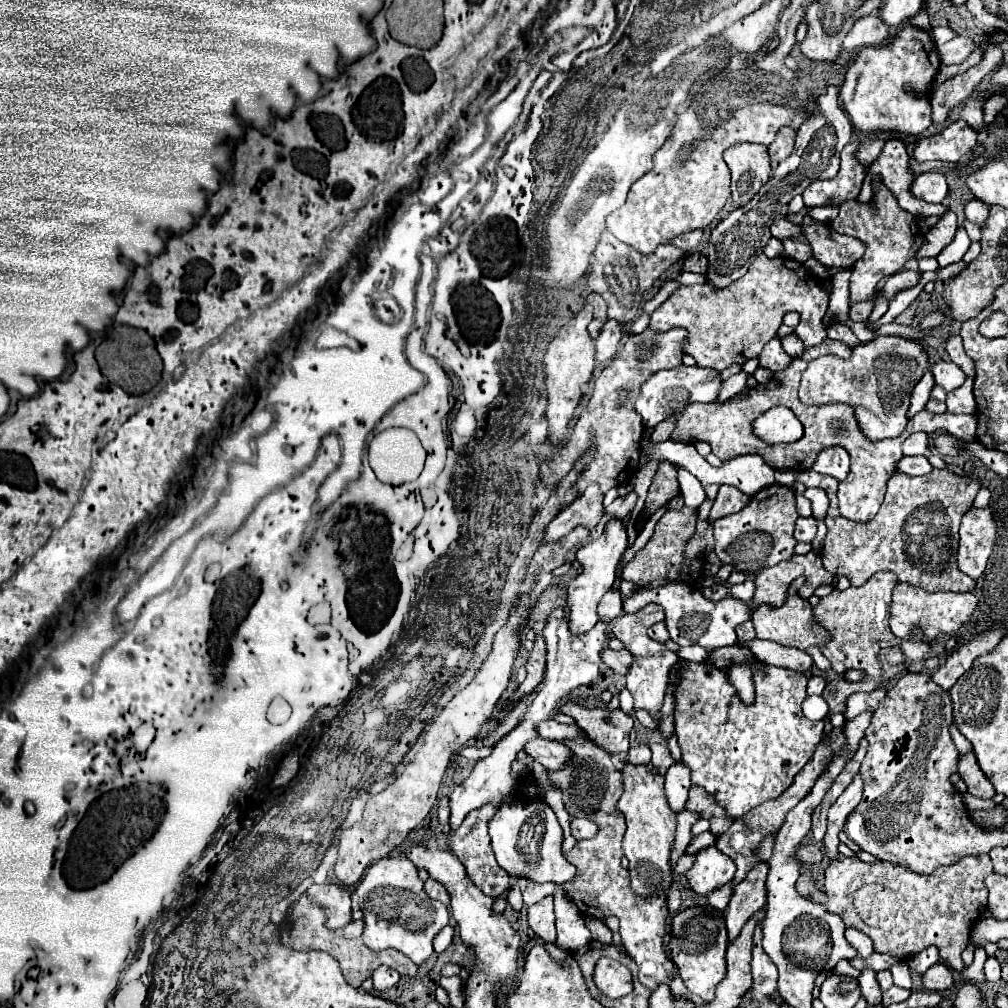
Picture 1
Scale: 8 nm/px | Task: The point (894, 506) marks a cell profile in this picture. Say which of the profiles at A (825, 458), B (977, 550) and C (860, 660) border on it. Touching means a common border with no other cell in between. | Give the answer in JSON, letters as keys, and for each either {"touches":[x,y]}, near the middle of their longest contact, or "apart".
{"A":{"touches":[825,474]},"B":{"touches":[958,548]},"C":{"touches":[874,574]}}

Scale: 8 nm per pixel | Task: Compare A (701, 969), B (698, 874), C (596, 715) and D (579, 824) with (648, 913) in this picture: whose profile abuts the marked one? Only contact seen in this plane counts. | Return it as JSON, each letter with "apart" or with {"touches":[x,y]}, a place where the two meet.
{"A":{"touches":[668,953]},"B":"apart","C":{"touches":[600,746]},"D":{"touches":[592,821]}}

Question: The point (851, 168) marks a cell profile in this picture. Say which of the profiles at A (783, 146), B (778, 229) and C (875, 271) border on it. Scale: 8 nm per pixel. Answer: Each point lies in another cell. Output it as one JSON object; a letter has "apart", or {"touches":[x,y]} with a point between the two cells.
{"A":"apart","B":"apart","C":{"touches":[847,201]}}

